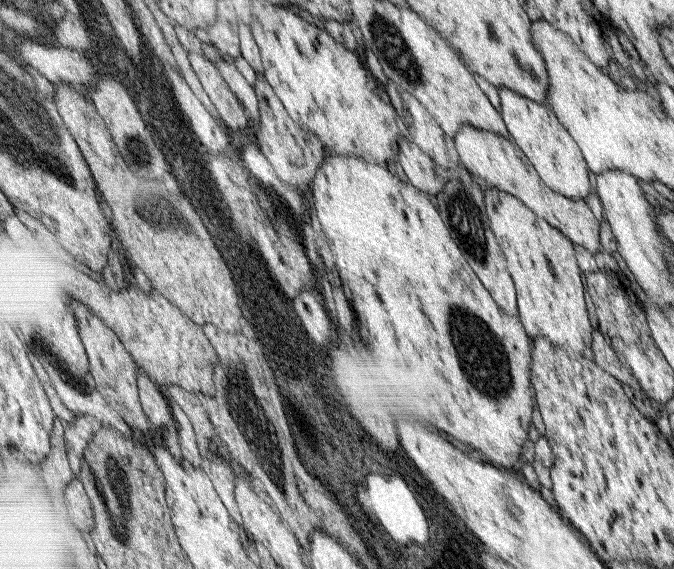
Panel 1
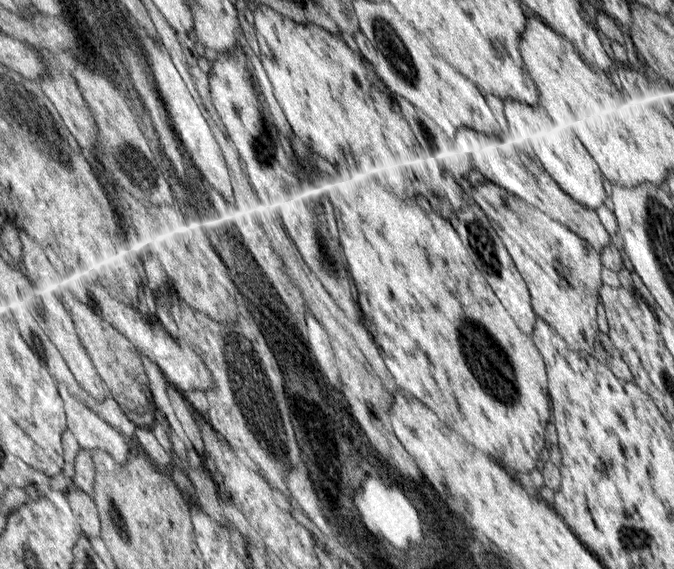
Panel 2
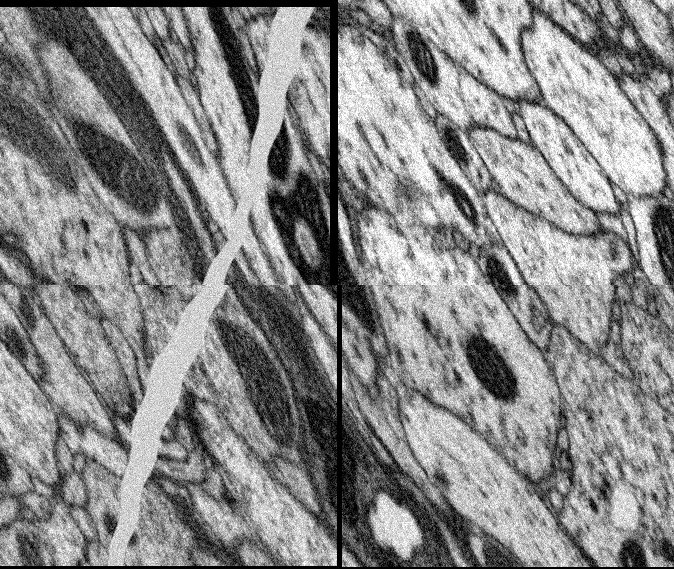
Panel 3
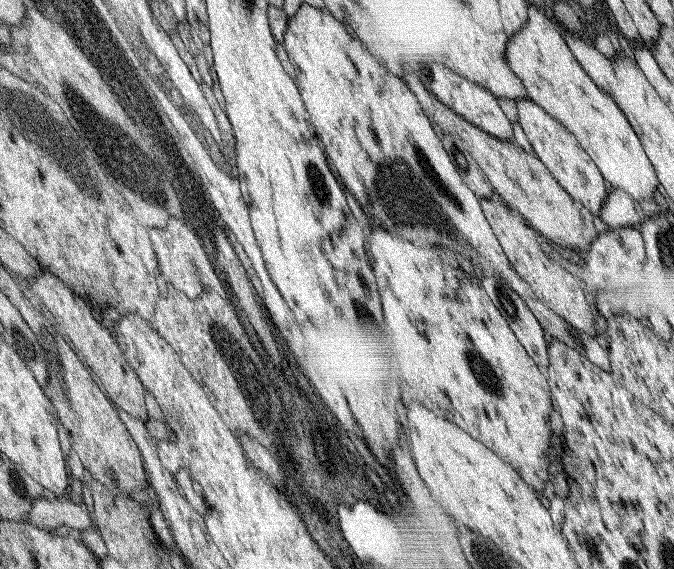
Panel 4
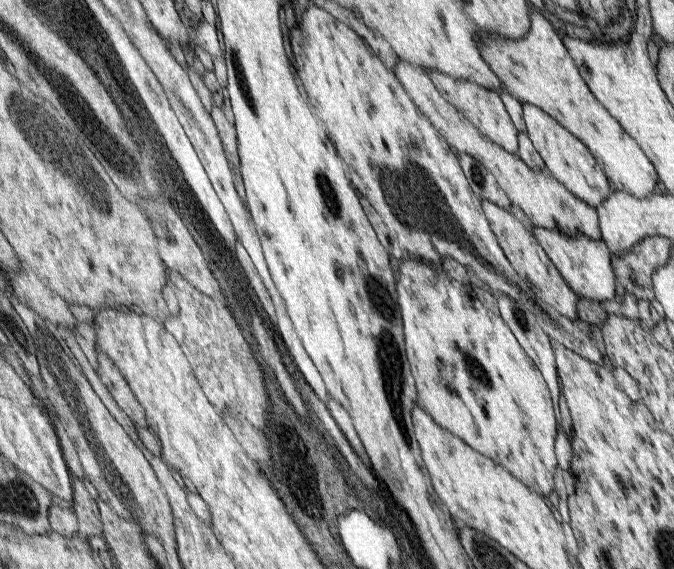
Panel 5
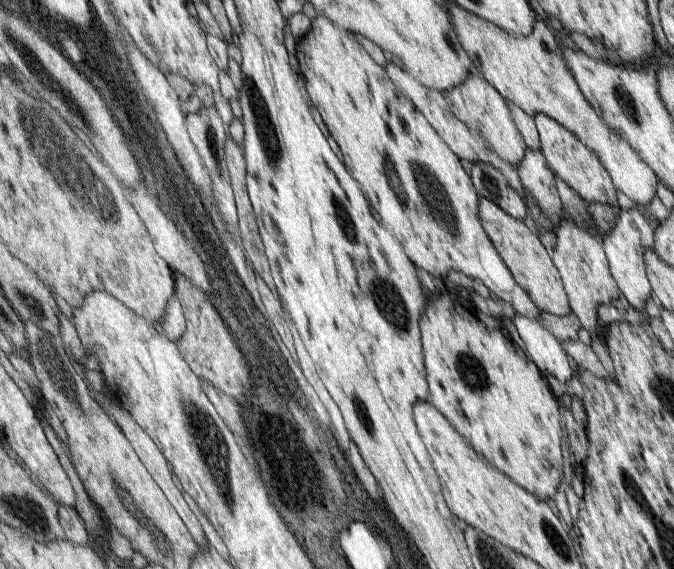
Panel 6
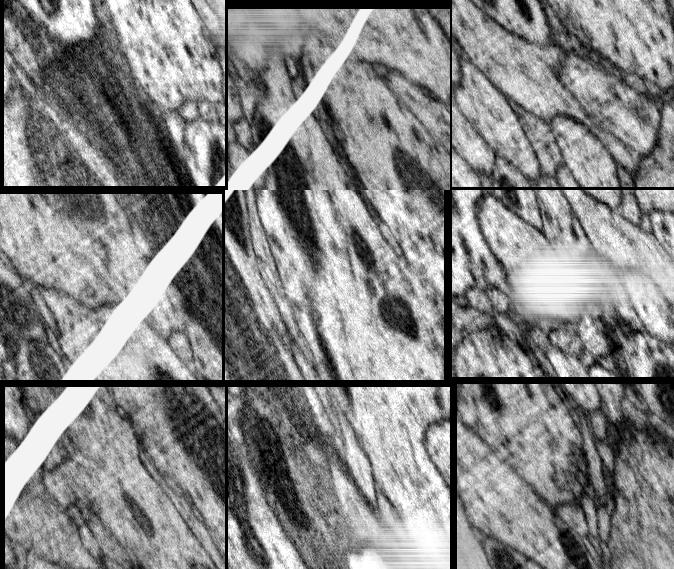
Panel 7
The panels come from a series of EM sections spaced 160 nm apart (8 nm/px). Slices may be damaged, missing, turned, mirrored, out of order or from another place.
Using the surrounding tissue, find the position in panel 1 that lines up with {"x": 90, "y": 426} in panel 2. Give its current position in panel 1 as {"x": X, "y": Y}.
{"x": 85, "y": 428}

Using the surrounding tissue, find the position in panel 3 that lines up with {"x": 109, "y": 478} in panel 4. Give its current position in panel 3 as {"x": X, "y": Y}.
{"x": 101, "y": 472}

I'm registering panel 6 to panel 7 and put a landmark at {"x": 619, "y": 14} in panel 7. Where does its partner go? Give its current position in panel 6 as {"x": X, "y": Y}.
{"x": 608, "y": 11}

